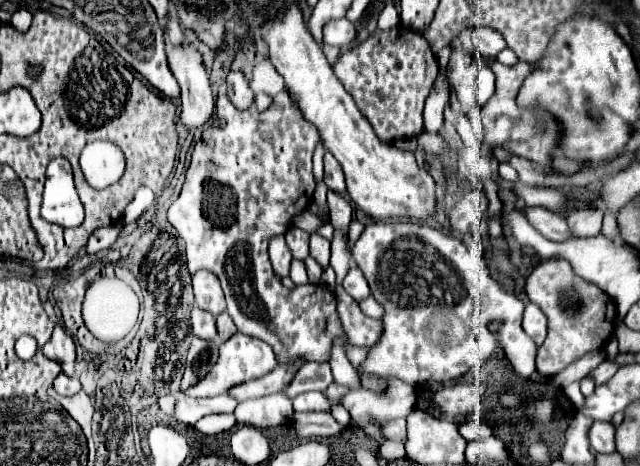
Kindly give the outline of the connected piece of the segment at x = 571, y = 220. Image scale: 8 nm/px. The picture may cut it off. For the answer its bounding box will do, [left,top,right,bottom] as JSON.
[567,206,603,236]

